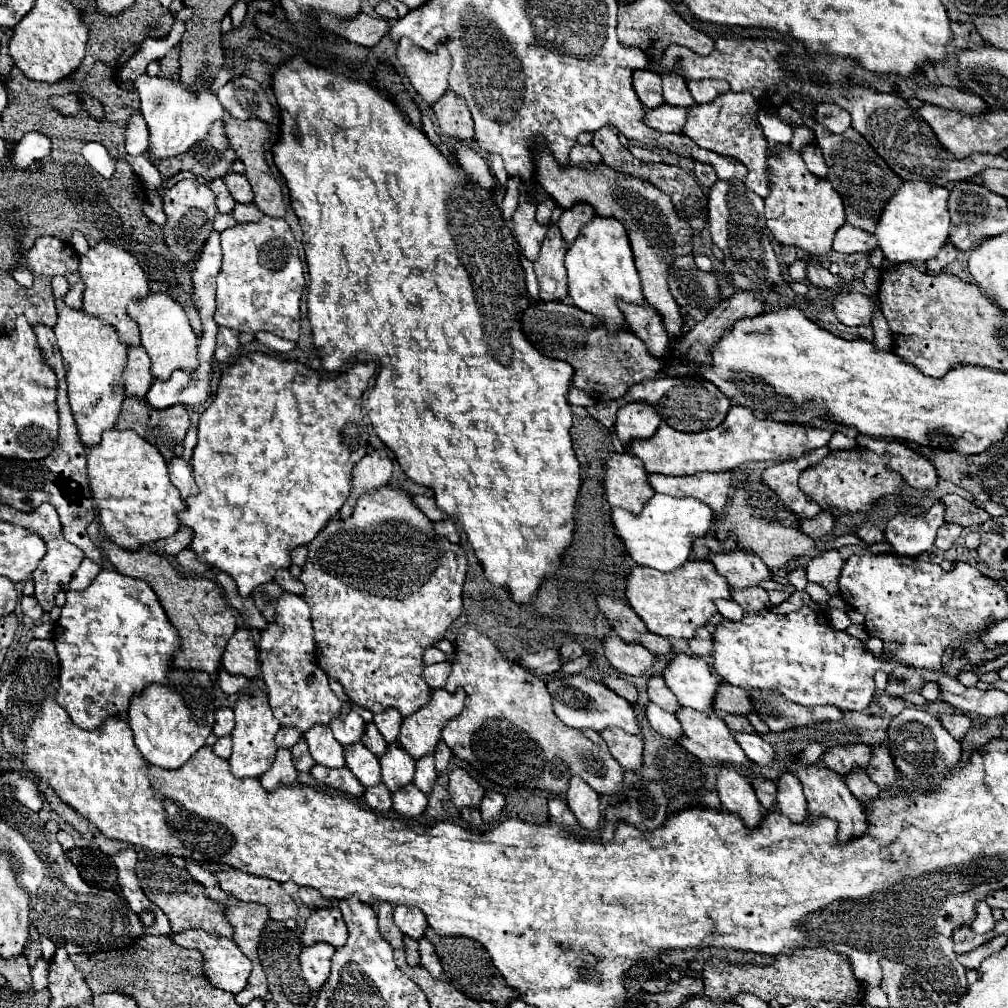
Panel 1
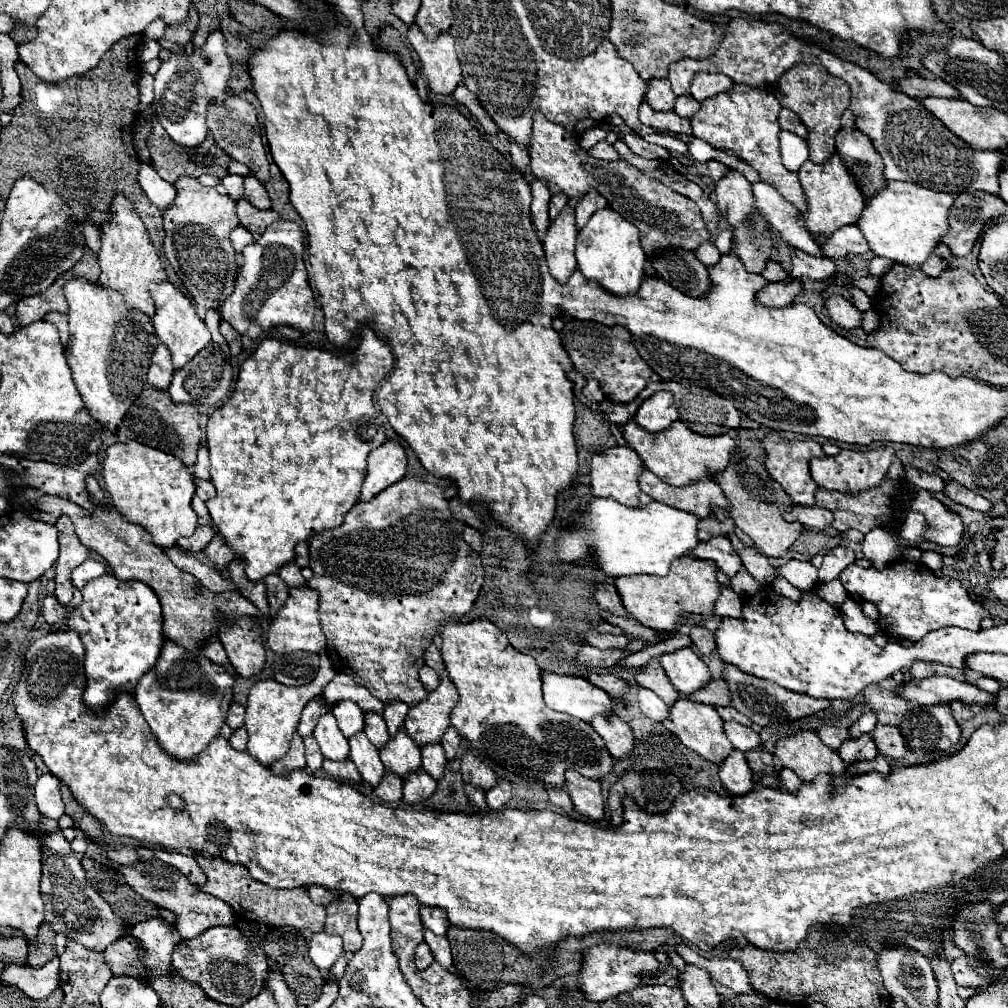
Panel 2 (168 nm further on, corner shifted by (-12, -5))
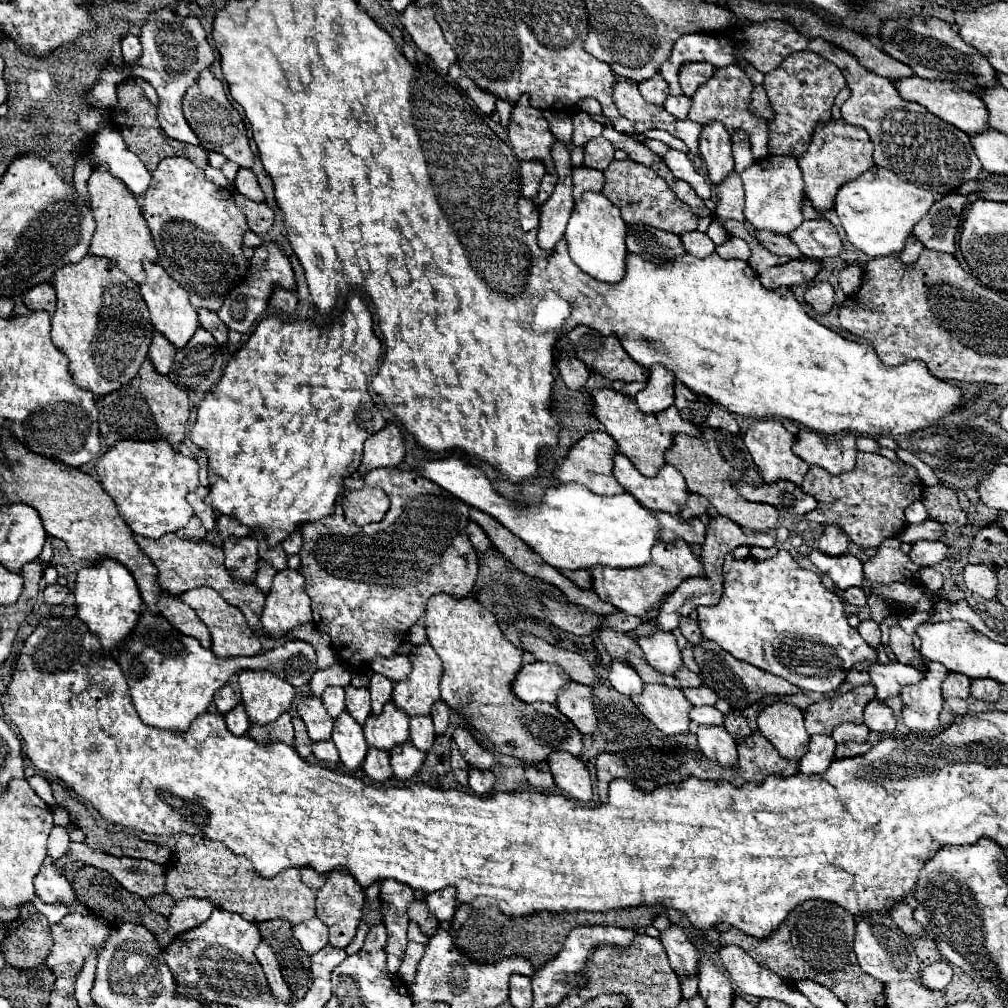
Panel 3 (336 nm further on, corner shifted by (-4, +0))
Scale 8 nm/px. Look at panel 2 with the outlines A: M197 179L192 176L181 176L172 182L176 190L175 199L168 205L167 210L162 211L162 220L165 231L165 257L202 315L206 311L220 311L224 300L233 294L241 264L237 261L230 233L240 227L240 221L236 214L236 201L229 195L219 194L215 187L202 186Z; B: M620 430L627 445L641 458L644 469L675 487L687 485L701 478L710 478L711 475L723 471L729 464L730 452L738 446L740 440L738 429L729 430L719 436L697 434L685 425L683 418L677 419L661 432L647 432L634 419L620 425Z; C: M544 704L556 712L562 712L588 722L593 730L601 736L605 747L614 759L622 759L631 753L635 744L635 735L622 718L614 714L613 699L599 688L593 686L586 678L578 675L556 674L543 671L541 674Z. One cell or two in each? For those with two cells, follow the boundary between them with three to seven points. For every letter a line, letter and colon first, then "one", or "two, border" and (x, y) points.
A: one
B: one
C: two, border (613, 713), (605, 715), (596, 714), (590, 722)

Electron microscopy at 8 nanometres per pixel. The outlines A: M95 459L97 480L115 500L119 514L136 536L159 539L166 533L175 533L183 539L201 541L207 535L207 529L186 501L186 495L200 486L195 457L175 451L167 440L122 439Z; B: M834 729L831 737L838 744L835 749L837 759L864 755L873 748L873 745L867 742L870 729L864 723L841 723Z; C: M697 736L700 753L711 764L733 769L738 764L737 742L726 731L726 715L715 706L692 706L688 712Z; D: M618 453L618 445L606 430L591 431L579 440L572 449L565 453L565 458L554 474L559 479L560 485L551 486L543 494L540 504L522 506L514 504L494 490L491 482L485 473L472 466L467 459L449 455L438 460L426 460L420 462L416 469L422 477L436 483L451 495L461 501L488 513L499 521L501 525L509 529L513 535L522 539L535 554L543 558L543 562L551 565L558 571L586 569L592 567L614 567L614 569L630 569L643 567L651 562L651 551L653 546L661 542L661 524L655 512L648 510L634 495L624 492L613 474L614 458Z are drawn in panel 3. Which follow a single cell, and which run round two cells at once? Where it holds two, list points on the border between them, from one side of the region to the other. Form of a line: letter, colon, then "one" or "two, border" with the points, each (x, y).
A: two, border (194, 514), (184, 526), (174, 532)
B: two, border (866, 742), (860, 743), (849, 740), (837, 743)
C: two, border (723, 726), (699, 724), (694, 727)
D: two, border (560, 484), (574, 482), (582, 484), (597, 494), (604, 495), (623, 492)

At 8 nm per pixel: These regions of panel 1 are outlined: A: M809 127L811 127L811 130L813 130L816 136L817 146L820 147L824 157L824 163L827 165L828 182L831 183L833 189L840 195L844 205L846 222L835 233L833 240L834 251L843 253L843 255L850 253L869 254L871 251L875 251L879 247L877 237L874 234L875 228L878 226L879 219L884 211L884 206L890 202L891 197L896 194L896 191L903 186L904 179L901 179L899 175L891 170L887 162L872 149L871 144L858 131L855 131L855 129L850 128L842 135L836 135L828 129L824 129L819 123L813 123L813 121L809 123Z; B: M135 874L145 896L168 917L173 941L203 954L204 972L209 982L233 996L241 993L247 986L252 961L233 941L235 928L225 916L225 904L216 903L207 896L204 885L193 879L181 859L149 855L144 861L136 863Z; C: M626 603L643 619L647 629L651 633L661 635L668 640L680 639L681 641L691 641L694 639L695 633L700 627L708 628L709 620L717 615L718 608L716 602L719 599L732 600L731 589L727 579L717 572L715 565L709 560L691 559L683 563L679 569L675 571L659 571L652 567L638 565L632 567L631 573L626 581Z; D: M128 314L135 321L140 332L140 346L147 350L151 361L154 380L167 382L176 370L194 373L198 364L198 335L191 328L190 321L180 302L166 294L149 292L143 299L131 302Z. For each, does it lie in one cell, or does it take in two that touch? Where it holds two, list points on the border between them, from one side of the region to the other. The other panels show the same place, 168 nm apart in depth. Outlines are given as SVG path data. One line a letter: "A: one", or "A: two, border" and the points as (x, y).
A: two, border (846, 222), (860, 227), (873, 233)
B: two, border (171, 935), (190, 927), (202, 928), (211, 935), (232, 939)
C: one
D: one

